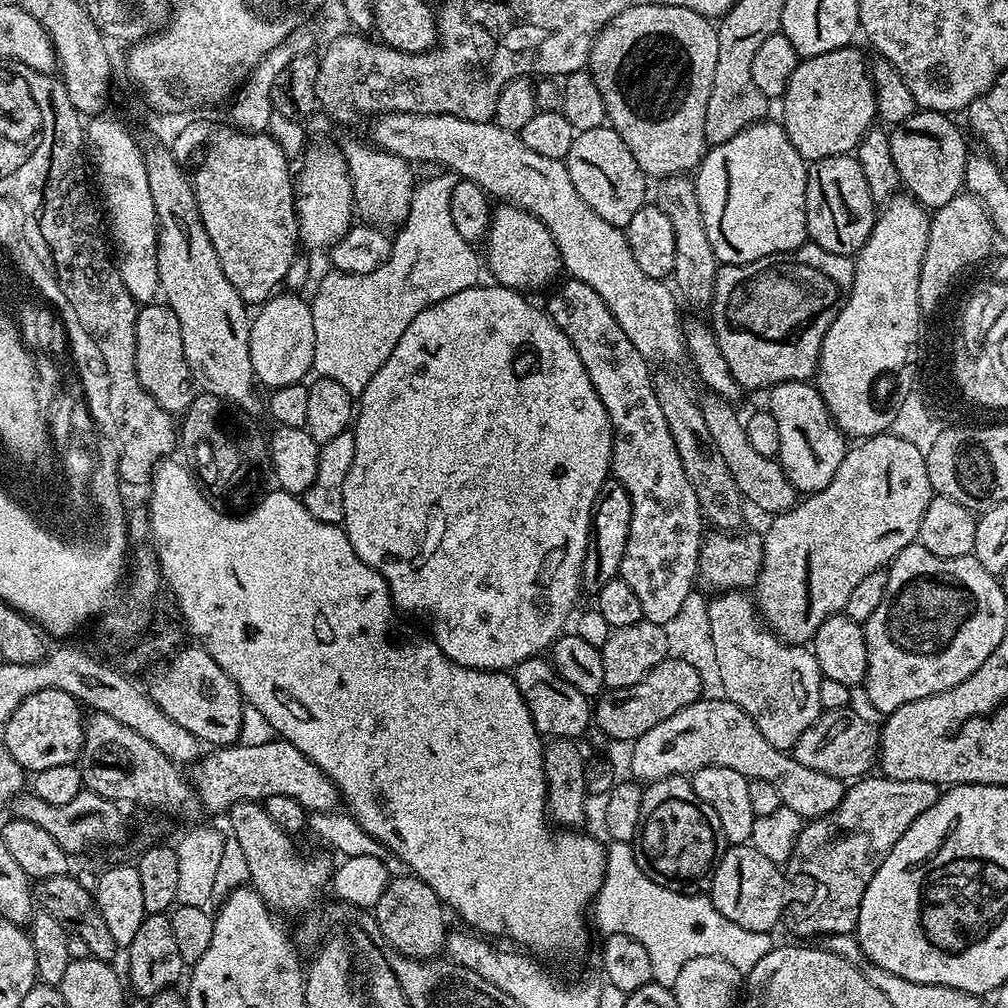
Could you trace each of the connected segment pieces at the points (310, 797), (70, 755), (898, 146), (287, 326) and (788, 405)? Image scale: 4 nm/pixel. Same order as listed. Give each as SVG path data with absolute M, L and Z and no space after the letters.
M279 738L266 742L266 746L246 746L239 742L216 746L205 751L191 765L190 780L198 786L199 803L208 812L227 813L233 804L243 800L263 802L274 794L286 794L296 799L309 813L330 812L341 803L340 791L332 779L288 740Z
M53 688L38 690L36 694L30 694L30 698L26 698L22 702L22 706L18 706L18 710L14 710L8 723L3 725L2 742L10 750L13 758L20 763L20 767L32 774L42 770L50 770L50 766L76 764L84 750L85 717L80 716L80 712L82 713L81 705L70 694Z
M917 110L890 132L890 154L894 154L894 166L900 175L900 183L907 195L928 210L946 206L946 202L961 195L964 188L964 171L970 147L964 141L959 126L952 120L955 119L943 112Z
M274 294L257 309L249 330L250 360L255 379L266 388L301 383L311 373L314 358L314 320L311 305L294 294Z
M787 380L771 389L772 396L766 404L767 411L774 414L778 422L778 442L780 443L780 468L786 478L796 487L797 493L811 494L820 492L838 474L846 451L846 437L832 416L820 392L811 383L802 380Z

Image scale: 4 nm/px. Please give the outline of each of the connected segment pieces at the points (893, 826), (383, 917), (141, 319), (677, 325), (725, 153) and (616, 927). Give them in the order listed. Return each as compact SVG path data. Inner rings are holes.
M869 774L857 779L845 791L842 802L830 814L809 819L801 827L786 865L787 879L796 884L804 880L808 887L805 892L797 894L796 900L787 901L786 924L788 920L789 930L796 936L828 936L833 932L836 938L847 932L855 933L862 894L866 894L870 878L878 874L878 866L886 862L886 854L890 854L894 842L898 842L898 838L910 830L916 816L926 814L926 810L938 802L940 793L941 789L930 782L895 780L883 774Z
M405 874L391 877L382 890L382 898L378 898L374 909L374 919L379 932L388 943L389 949L401 952L413 958L436 958L446 948L446 927L444 928L445 905L426 882L417 876Z
M164 302L143 305L136 314L136 369L142 386L170 413L183 414L192 405L194 381L183 353L182 330L174 310Z
M381 112L375 117L376 120L372 124L372 136L375 147L383 149L390 155L401 156L402 159L409 162L415 160L425 160L428 164L441 164L440 168L447 170L449 173L455 174L457 177L474 182L478 187L483 188L488 193L489 197L495 198L500 202L507 202L515 204L518 208L524 208L530 214L534 214L540 219L550 230L550 234L557 244L558 250L561 252L561 262L563 264L563 271L567 273L573 280L581 280L586 282L586 286L590 286L602 298L602 302L606 302L606 306L610 306L610 314L614 314L614 318L618 322L618 326L622 326L622 330L626 330L626 338L630 338L630 342L634 342L634 346L644 356L644 359L649 362L655 360L665 360L668 364L676 364L686 356L686 349L684 346L684 337L682 335L682 315L676 309L676 300L678 296L675 291L665 281L655 280L650 278L650 274L646 274L638 266L638 261L634 259L634 254L630 254L630 246L628 245L628 237L621 229L616 228L610 222L606 222L606 218L602 218L598 214L594 214L594 210L590 210L590 206L586 206L586 202L582 202L582 198L578 198L578 190L574 190L574 182L570 182L570 174L568 173L568 166L564 160L555 160L554 158L542 158L542 154L534 154L534 150L530 150L530 146L526 146L526 142L522 142L519 135L510 130L502 130L495 122L485 122L479 124L478 122L470 122L462 118L454 118L448 114L410 114L409 112Z
M761 122L751 124L746 130L734 134L730 142L711 145L704 153L704 159L700 161L700 167L695 169L694 183L698 194L698 206L702 210L702 222L706 226L706 234L710 238L710 246L714 246L714 254L720 264L745 264L754 262L758 258L773 256L779 252L792 252L796 248L801 248L808 240L808 223L806 222L806 182L808 181L808 164L794 150L790 138L786 134L783 123L768 124Z
M613 840L607 845L606 851L608 854L606 874L594 901L596 924L604 934L626 934L640 942L649 954L652 980L655 983L672 986L679 968L692 958L713 956L725 959L736 967L738 972L747 974L750 970L754 970L754 966L758 966L761 958L766 958L766 954L770 954L774 940L771 940L773 937L769 933L742 930L742 926L730 922L730 918L726 918L722 910L715 908L707 895L675 892L650 879L638 866L636 849L631 843Z

